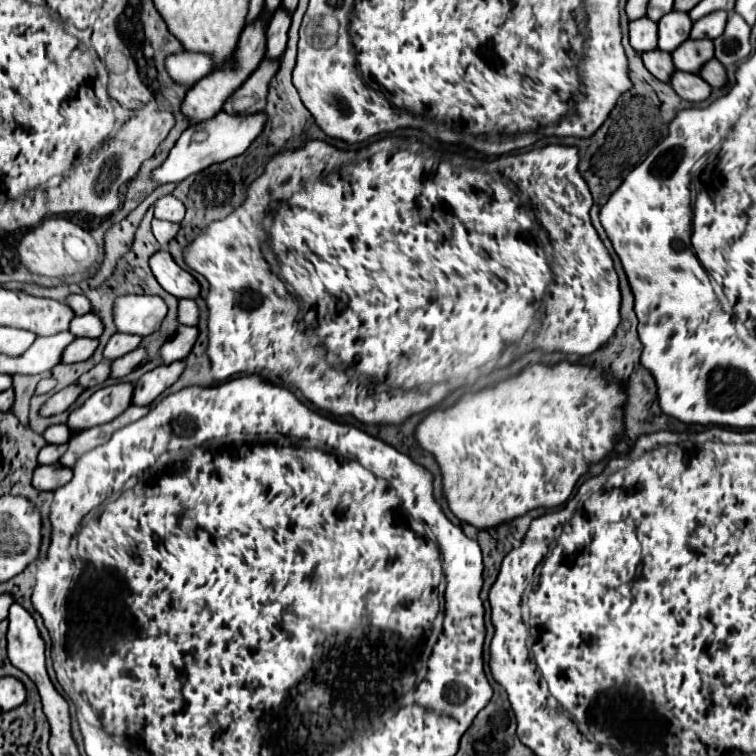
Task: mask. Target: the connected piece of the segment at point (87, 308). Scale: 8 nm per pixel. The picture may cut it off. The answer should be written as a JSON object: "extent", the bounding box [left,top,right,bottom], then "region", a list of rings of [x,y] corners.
{"extent":[67,295,93,315],"region":[[[73,295],[67,299],[67,303],[75,309],[77,315],[85,315],[85,313],[91,313],[93,307],[91,307],[91,301],[85,297],[85,295]]]}

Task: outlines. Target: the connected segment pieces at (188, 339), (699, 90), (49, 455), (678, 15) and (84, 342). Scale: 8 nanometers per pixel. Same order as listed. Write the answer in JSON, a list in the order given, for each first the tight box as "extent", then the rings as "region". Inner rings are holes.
[{"extent":[161,325,199,365],"region":[[[179,325],[177,333],[173,337],[169,337],[169,341],[165,341],[165,345],[161,347],[161,357],[163,357],[165,365],[179,361],[179,359],[185,359],[191,353],[197,337],[199,337],[197,327]]]},{"extent":[671,71,711,103],"region":[[[675,71],[673,77],[671,77],[671,85],[679,93],[679,97],[683,97],[685,101],[691,101],[691,103],[705,101],[711,93],[711,85],[695,73]]]},{"extent":[39,445,67,465],"region":[[[47,445],[39,453],[39,461],[41,461],[41,465],[53,465],[53,463],[57,463],[61,459],[61,455],[65,451],[67,451],[67,445]]]},{"extent":[659,11,693,51],"region":[[[671,11],[669,15],[659,19],[659,49],[661,51],[675,51],[685,39],[689,39],[689,31],[693,21],[683,11]]]},{"extent":[63,339,99,363],"region":[[[75,339],[69,349],[65,349],[65,357],[63,357],[63,363],[79,363],[79,361],[87,361],[95,349],[97,349],[99,341],[97,339]]]}]

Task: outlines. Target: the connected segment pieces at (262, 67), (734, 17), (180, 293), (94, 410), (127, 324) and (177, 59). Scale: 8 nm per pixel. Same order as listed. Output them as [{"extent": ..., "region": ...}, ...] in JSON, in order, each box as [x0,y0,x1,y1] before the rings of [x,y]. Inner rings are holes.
[{"extent":[223,59,279,115],"region":[[[267,59],[259,63],[259,67],[245,79],[245,83],[225,101],[223,111],[227,113],[239,113],[239,115],[249,115],[249,113],[259,113],[265,109],[267,103],[267,91],[269,91],[269,81],[279,69],[279,59]]]},{"extent":[715,11,751,65],"region":[[[735,11],[729,13],[729,21],[725,33],[717,37],[715,43],[715,57],[725,65],[735,65],[751,53],[751,27],[743,21],[741,15]]]},{"extent":[149,249,201,299],"region":[[[165,249],[157,251],[149,259],[149,265],[151,265],[151,271],[153,271],[155,279],[159,281],[159,285],[167,293],[171,293],[171,295],[175,295],[179,299],[195,299],[199,295],[201,287],[199,287],[197,279],[189,271],[181,269],[173,261],[169,251],[165,251]]]},{"extent":[69,383,133,429],"region":[[[117,383],[95,391],[79,409],[75,409],[69,417],[71,429],[89,429],[95,425],[103,425],[121,415],[133,399],[133,383]]]},{"extent":[115,295,167,337],"region":[[[125,295],[115,301],[115,325],[121,333],[147,337],[155,333],[167,315],[167,305],[157,295]]]},{"extent":[167,51,213,85],"region":[[[183,51],[179,55],[167,57],[167,71],[171,79],[183,85],[197,83],[197,79],[203,79],[205,75],[209,75],[211,69],[213,69],[213,61],[209,59],[209,55],[203,55],[203,53]]]}]

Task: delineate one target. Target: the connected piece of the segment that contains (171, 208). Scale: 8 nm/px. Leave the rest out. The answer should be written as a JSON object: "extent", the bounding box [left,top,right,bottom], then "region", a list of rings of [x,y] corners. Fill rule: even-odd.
{"extent":[155,195,185,223],"region":[[[165,195],[155,203],[155,217],[171,223],[181,223],[185,217],[185,205],[173,195]]]}

